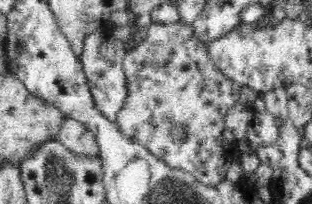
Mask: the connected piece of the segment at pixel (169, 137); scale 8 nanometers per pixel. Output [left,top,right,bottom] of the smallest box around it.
[115,22,242,187]

